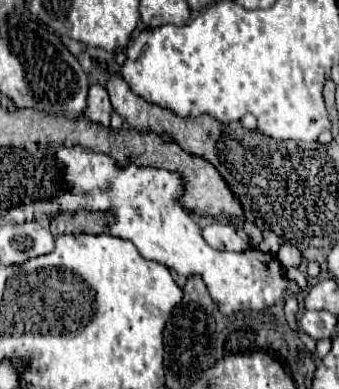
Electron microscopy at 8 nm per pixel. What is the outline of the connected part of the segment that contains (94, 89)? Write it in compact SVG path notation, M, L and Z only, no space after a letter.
M99 84L91 86L91 90L89 90L89 108L87 108L87 112L81 114L81 116L89 118L89 120L93 120L93 122L101 122L103 126L109 126L111 110L113 110L113 108L111 108L111 102L109 102L109 96L107 96L105 88L99 86Z

